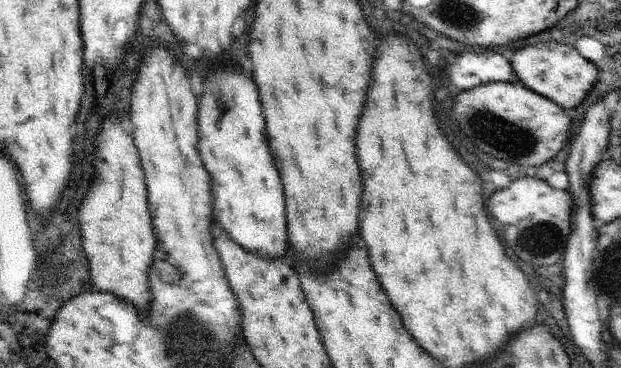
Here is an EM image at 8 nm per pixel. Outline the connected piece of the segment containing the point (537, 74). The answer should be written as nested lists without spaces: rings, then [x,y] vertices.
[[[538,42],[538,44],[517,48],[516,52],[512,52],[510,64],[522,85],[552,100],[562,109],[574,109],[590,101],[588,94],[598,82],[596,65],[580,56],[574,46],[564,43]]]

